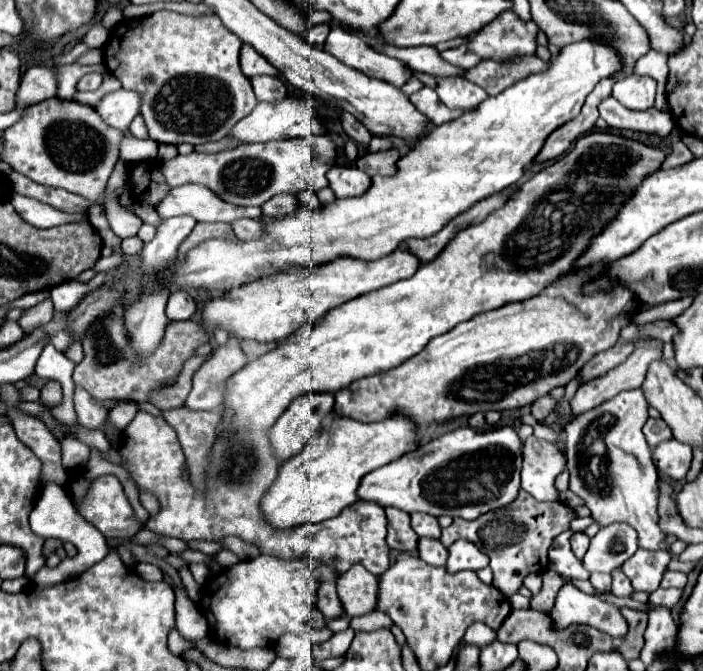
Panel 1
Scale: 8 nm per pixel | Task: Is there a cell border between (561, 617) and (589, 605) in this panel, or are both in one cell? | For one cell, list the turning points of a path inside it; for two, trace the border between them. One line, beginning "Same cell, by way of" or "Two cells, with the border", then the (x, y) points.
Same cell, by way of (575, 614)

